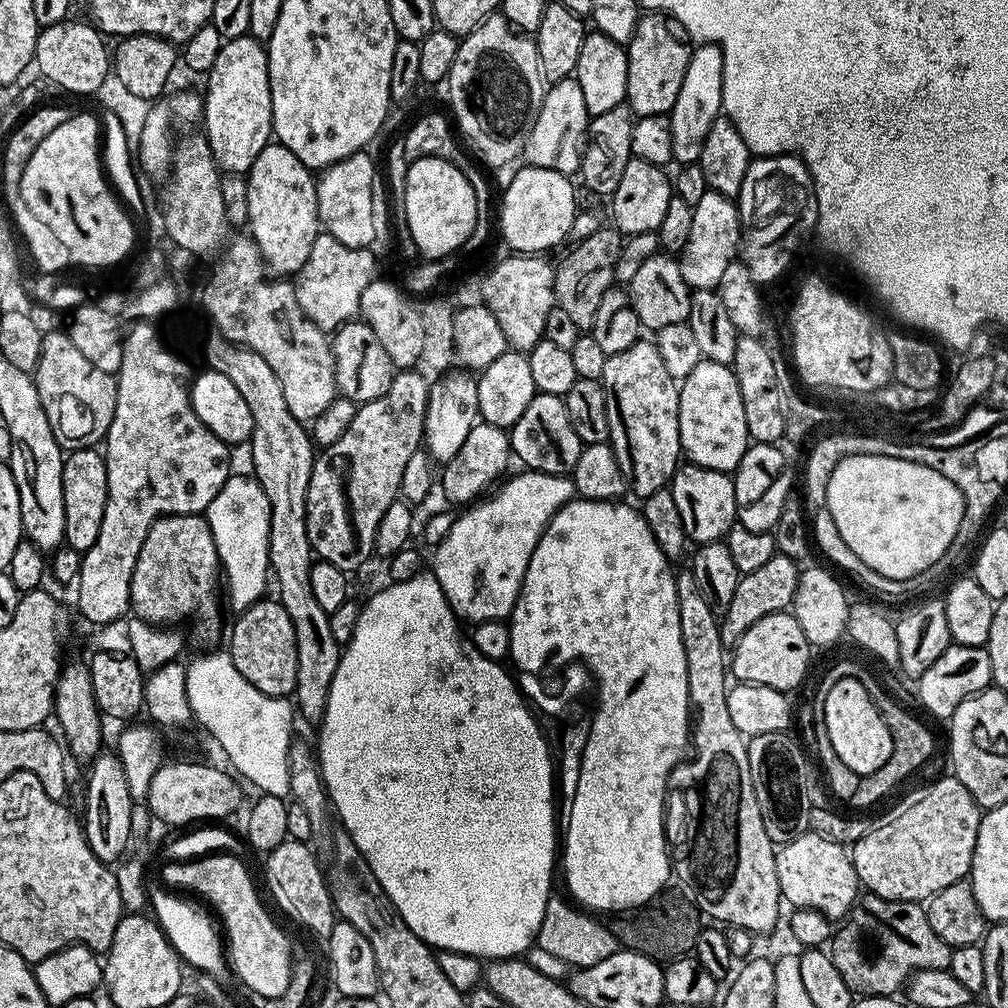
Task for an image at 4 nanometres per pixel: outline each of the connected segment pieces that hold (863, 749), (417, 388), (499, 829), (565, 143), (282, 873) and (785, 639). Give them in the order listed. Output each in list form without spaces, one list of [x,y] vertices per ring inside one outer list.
[[[849,676],[828,686],[824,693],[822,705],[826,732],[834,754],[861,778],[874,774],[874,770],[881,768],[892,753],[892,739],[884,715],[876,708],[866,686]]]
[[[420,370],[397,371],[390,382],[390,390],[386,390],[382,398],[374,398],[359,405],[354,422],[346,426],[346,434],[342,434],[338,442],[317,455],[310,474],[310,486],[306,490],[306,534],[313,553],[323,563],[352,574],[355,568],[367,562],[368,555],[373,555],[378,522],[382,522],[386,506],[390,506],[400,496],[402,470],[406,470],[410,454],[422,448],[429,385],[429,378],[424,377]]]
[[[421,570],[414,578],[409,580],[398,580],[387,585],[381,592],[376,592],[365,603],[360,610],[358,618],[358,626],[354,626],[354,634],[352,640],[340,653],[340,661],[338,662],[338,674],[334,674],[334,682],[330,686],[330,698],[328,705],[324,711],[324,719],[318,725],[320,731],[320,741],[315,741],[314,752],[318,757],[320,765],[320,773],[324,779],[324,789],[328,791],[328,798],[331,807],[340,815],[343,831],[350,834],[350,838],[358,846],[358,850],[362,850],[362,854],[366,858],[366,862],[370,862],[370,870],[374,870],[374,878],[378,878],[378,882],[382,886],[382,890],[386,890],[386,894],[390,898],[390,902],[398,910],[398,914],[402,914],[402,918],[406,922],[406,926],[410,926],[410,930],[414,930],[414,934],[418,934],[418,938],[422,938],[429,946],[436,950],[446,952],[461,952],[467,956],[477,958],[487,958],[488,960],[502,960],[505,958],[516,958],[528,947],[533,947],[536,939],[536,933],[542,924],[543,912],[546,910],[549,897],[553,895],[552,890],[552,867],[557,867],[558,857],[552,852],[552,835],[557,832],[557,828],[553,823],[554,810],[552,809],[552,781],[554,779],[554,756],[548,746],[545,733],[542,731],[531,707],[526,703],[517,681],[512,680],[510,673],[504,669],[503,663],[486,658],[482,654],[478,654],[478,650],[472,645],[471,639],[460,637],[461,625],[458,623],[458,617],[453,612],[452,607],[448,605],[448,600],[444,596],[442,586],[436,580],[435,575],[431,571]]]
[[[575,78],[560,80],[545,91],[544,100],[538,110],[538,118],[524,144],[523,159],[533,168],[545,168],[565,174],[576,174],[580,170],[580,157],[586,143],[588,121],[586,98],[582,98],[582,86]]]
[[[291,838],[274,846],[274,850],[267,853],[264,876],[268,879],[268,888],[272,891],[277,906],[290,919],[297,920],[306,931],[313,932],[320,938],[327,938],[338,919],[336,907],[332,904],[332,890],[328,887],[325,869],[320,869],[315,854],[308,847],[305,841]]]
[[[787,611],[775,612],[754,622],[736,641],[730,652],[730,672],[737,681],[770,686],[788,694],[791,688],[803,682],[808,672],[808,651],[808,639],[802,634],[802,626],[798,626],[795,616]]]

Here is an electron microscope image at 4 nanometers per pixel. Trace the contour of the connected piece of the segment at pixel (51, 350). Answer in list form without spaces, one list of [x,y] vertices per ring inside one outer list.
[[[53,330],[44,339],[34,379],[50,430],[54,430],[60,449],[69,453],[99,445],[107,437],[114,418],[118,380],[113,373],[102,370],[82,354],[67,331],[60,331]]]

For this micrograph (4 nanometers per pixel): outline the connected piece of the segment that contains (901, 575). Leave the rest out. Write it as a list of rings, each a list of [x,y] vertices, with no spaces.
[[[869,452],[847,456],[834,466],[824,498],[847,551],[892,580],[909,580],[937,564],[964,517],[964,499],[950,478],[918,462]]]

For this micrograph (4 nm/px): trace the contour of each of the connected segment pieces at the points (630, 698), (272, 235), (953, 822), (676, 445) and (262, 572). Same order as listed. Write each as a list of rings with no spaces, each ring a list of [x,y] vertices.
[[[573,498],[570,503],[563,504],[554,514],[554,518],[544,527],[544,533],[540,535],[540,540],[536,543],[534,554],[530,558],[530,562],[526,566],[526,574],[524,581],[520,587],[520,596],[516,599],[516,604],[512,608],[512,615],[508,629],[510,630],[510,660],[511,663],[517,664],[517,669],[521,673],[527,668],[548,668],[548,665],[561,665],[564,660],[572,660],[572,656],[584,656],[584,660],[588,660],[588,664],[592,664],[592,668],[596,668],[596,676],[600,676],[600,716],[596,716],[596,728],[592,728],[592,744],[588,744],[588,756],[584,756],[584,776],[580,776],[580,792],[576,792],[576,808],[572,808],[572,833],[569,834],[569,843],[566,852],[562,857],[562,868],[564,864],[564,876],[568,879],[568,888],[572,891],[571,899],[577,905],[583,906],[585,909],[594,910],[597,908],[600,912],[608,912],[607,914],[619,914],[627,909],[636,908],[640,904],[645,904],[650,898],[654,898],[660,892],[665,891],[664,884],[670,880],[670,853],[664,835],[664,825],[666,823],[666,793],[670,788],[670,777],[676,769],[676,765],[681,763],[684,747],[687,749],[690,744],[690,713],[688,710],[688,687],[686,686],[686,650],[682,650],[682,633],[679,626],[678,616],[678,596],[675,594],[675,582],[673,565],[662,554],[662,550],[658,550],[658,542],[654,542],[654,534],[650,534],[650,526],[646,526],[643,515],[639,511],[636,512],[630,505],[625,502],[617,502],[615,500],[585,500],[583,498]]]
[[[269,142],[262,150],[262,154],[258,154],[258,158],[254,158],[254,166],[246,173],[246,179],[250,198],[247,227],[250,229],[252,239],[255,240],[260,252],[264,255],[264,261],[276,274],[303,273],[304,268],[308,265],[310,250],[314,250],[314,238],[319,236],[322,231],[316,201],[316,180],[313,173],[285,144]]]
[[[947,775],[934,781],[920,800],[902,809],[893,820],[869,827],[866,835],[851,845],[856,877],[871,895],[927,902],[938,890],[954,886],[971,873],[982,809],[955,775]]]
[[[642,338],[630,350],[609,356],[602,383],[610,397],[608,443],[618,458],[627,491],[643,498],[668,488],[682,460],[678,426],[680,389],[666,371],[655,343]]]
[[[233,473],[204,513],[218,550],[224,588],[233,613],[244,612],[265,595],[270,580],[270,504],[255,477]]]

